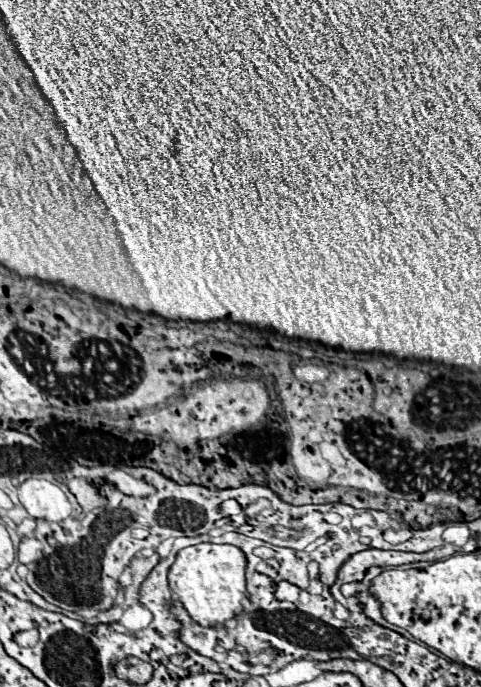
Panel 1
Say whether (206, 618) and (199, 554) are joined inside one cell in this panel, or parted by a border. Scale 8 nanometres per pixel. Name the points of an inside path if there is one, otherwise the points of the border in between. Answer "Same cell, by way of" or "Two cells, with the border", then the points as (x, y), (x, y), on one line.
Same cell, by way of (195, 578)

